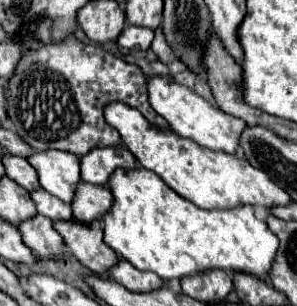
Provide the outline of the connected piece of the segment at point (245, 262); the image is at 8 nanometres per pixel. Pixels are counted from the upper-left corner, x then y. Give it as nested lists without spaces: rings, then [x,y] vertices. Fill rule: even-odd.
[[[138,168],[134,172],[118,170],[110,180],[110,190],[114,196],[114,206],[104,216],[104,242],[122,258],[126,258],[132,266],[142,272],[154,272],[162,280],[194,276],[200,272],[208,272],[214,268],[222,268],[228,272],[242,272],[262,280],[270,278],[270,268],[274,264],[274,256],[278,250],[278,238],[270,232],[266,222],[254,216],[254,208],[240,206],[234,210],[202,210],[178,196],[172,188],[168,188],[154,172],[146,168]]]

